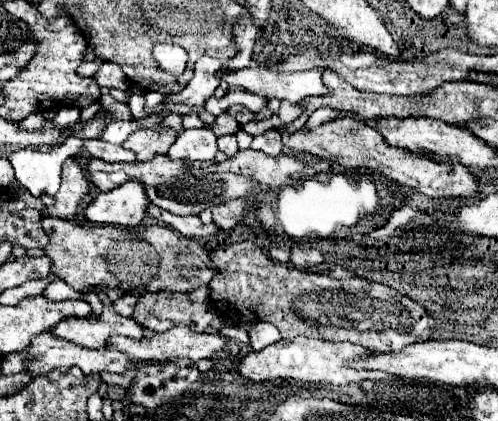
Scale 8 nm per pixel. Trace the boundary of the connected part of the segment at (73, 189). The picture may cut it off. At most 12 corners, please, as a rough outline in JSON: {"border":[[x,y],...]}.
{"border":[[70,156],[62,166],[56,204],[44,216],[74,218],[90,194],[84,160]]}

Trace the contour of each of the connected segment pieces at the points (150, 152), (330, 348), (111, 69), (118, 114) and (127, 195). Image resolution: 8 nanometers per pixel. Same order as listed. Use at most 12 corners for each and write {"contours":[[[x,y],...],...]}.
{"contours":[[[174,130],[134,132],[122,146],[136,160],[166,154],[176,140]],[[294,338],[248,352],[238,372],[250,380],[304,384],[390,380],[356,370],[366,348]],[[114,62],[94,74],[100,86],[128,94],[132,82]],[[110,94],[98,102],[112,114],[112,120],[130,120],[130,108]],[[140,180],[98,194],[86,220],[140,226],[148,196]]]}

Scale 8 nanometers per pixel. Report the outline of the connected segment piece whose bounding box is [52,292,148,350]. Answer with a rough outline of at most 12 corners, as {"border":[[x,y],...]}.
{"border":[[100,292],[100,316],[66,318],[52,334],[92,350],[114,334],[148,336]]}

